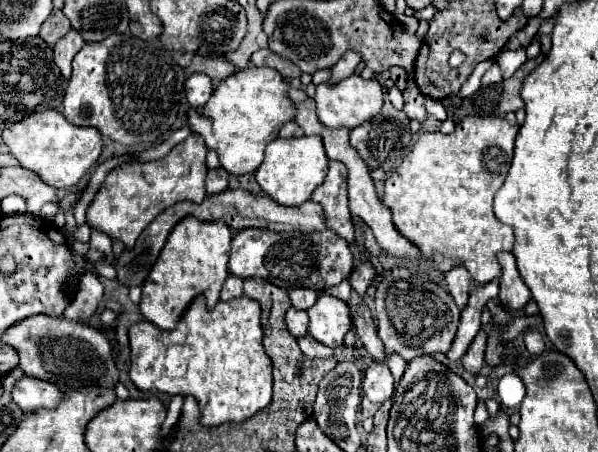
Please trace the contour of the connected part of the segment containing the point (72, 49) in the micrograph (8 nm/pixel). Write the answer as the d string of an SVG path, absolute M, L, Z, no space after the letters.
M70 30L56 46L54 46L54 64L60 68L62 76L68 80L72 74L72 58L84 46L82 36L76 30Z

